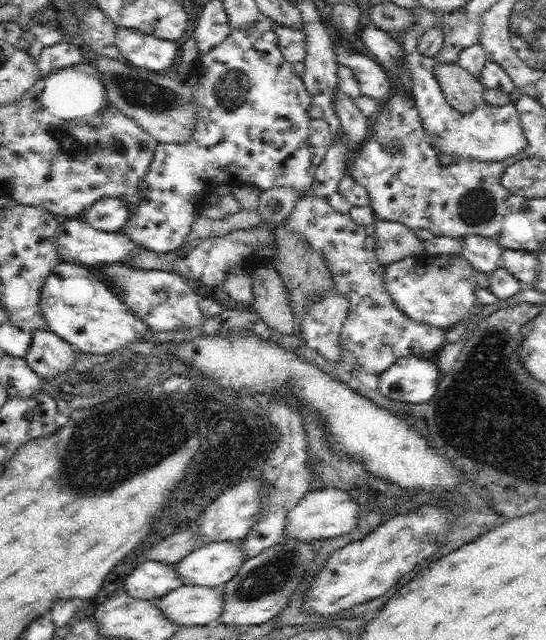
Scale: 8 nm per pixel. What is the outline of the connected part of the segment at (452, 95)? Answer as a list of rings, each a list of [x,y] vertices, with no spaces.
[[[437,63],[434,75],[447,102],[460,113],[467,114],[484,102],[481,81],[459,63]]]

